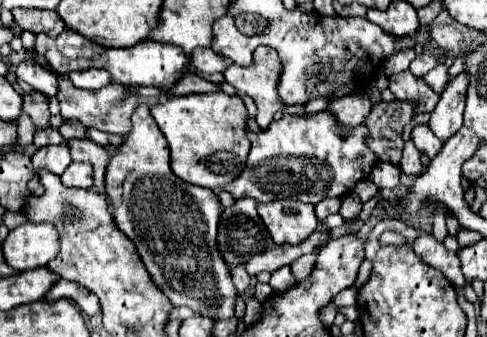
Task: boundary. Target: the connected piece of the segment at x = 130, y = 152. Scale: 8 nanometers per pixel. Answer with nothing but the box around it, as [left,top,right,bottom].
[105,104,237,320]

